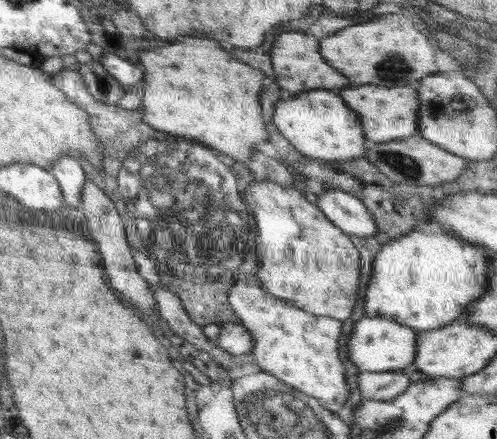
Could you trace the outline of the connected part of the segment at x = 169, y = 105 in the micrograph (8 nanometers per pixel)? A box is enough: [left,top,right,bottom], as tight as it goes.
[138,37,268,164]

